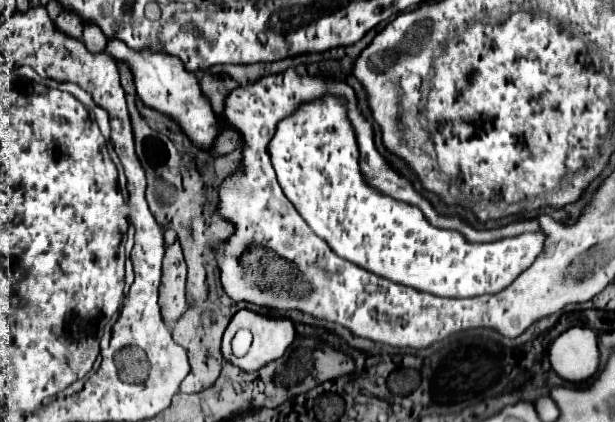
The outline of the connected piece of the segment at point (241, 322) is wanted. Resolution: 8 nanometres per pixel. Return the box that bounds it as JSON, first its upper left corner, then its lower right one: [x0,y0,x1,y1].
[222,309,294,371]

